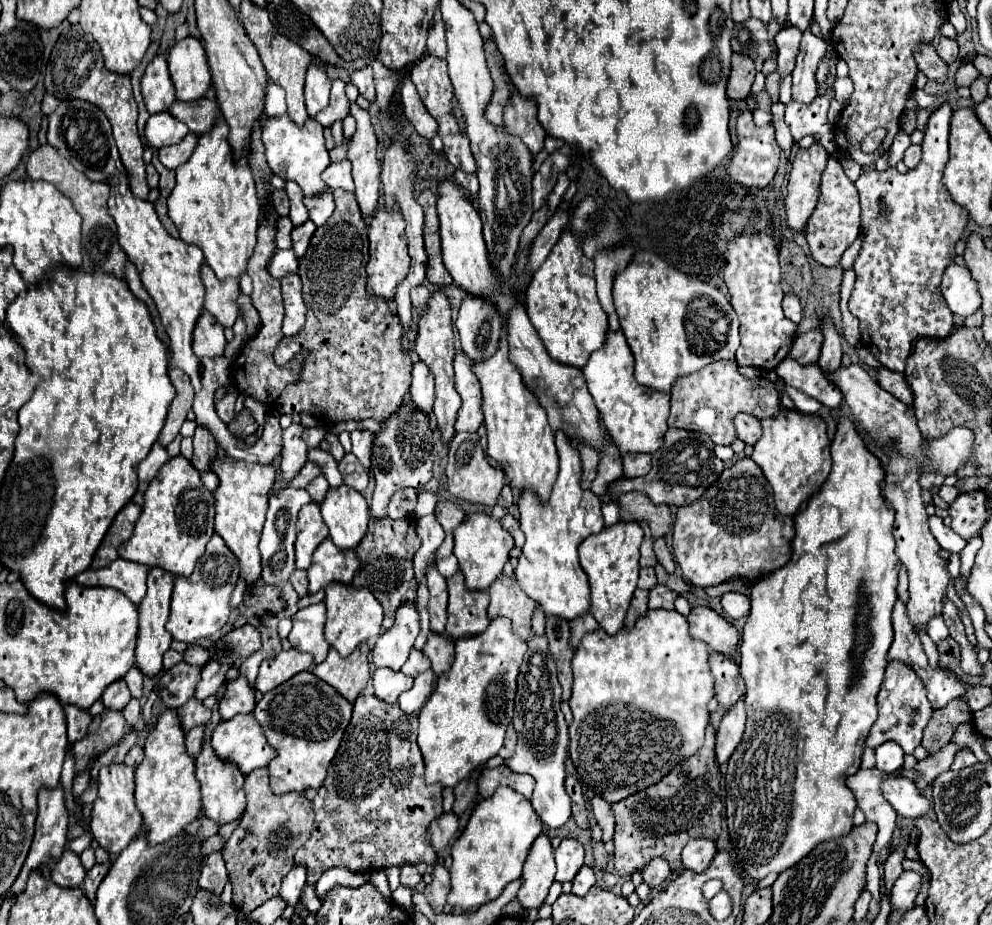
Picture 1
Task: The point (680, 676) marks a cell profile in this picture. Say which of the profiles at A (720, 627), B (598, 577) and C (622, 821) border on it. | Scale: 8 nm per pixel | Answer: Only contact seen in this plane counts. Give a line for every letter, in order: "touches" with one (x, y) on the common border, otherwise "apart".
A: touches (694, 638)
B: touches (610, 634)
C: touches (668, 772)

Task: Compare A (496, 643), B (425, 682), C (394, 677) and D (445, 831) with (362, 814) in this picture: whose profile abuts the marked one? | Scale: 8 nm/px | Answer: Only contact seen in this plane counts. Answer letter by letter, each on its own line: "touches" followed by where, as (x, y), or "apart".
A: touches (423, 757)
B: touches (404, 710)
C: touches (384, 700)
D: touches (429, 837)

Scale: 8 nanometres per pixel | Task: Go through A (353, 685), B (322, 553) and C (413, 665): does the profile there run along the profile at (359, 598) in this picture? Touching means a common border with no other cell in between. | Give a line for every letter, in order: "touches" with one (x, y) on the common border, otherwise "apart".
A: touches (350, 652)
B: touches (338, 582)
C: apart

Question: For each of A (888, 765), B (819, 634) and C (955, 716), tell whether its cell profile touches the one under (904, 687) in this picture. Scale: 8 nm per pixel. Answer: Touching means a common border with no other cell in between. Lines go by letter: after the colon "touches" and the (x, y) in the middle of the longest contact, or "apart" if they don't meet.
A: touches (894, 742)
B: touches (875, 719)
C: touches (925, 726)

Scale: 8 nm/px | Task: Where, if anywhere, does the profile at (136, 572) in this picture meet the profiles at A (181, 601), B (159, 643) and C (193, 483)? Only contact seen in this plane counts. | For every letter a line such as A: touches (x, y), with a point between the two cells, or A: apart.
A: apart
B: touches (146, 587)
C: touches (134, 562)

